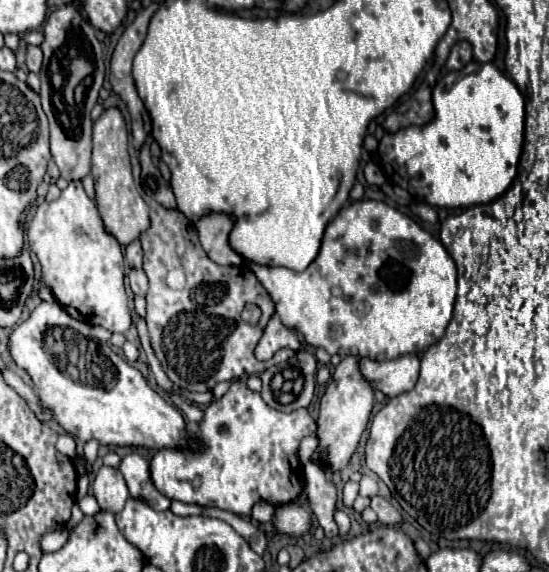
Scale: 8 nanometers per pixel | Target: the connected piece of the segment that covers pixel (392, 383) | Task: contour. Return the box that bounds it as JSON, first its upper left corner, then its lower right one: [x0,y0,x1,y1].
[361,354,419,398]

